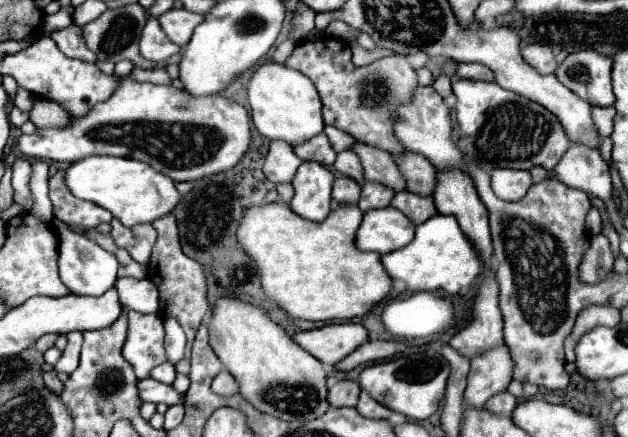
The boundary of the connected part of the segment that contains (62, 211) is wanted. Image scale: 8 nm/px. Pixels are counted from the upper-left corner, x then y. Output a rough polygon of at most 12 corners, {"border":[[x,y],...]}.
{"border":[[65,171],[49,179],[53,217],[73,233],[111,223],[107,209],[77,199]]}

